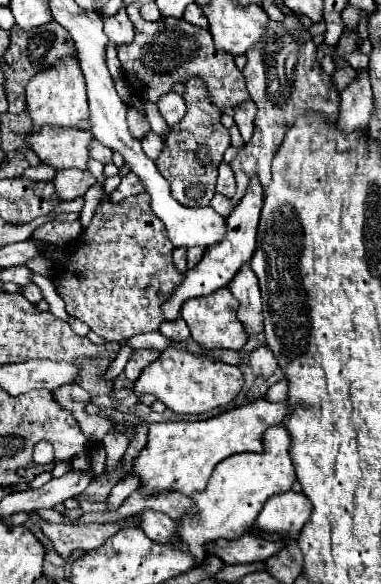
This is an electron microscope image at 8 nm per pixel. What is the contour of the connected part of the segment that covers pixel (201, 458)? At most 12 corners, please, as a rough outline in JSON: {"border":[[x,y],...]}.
{"border":[[266,397],[206,421],[148,425],[142,491],[202,491],[254,451],[290,403]]}

